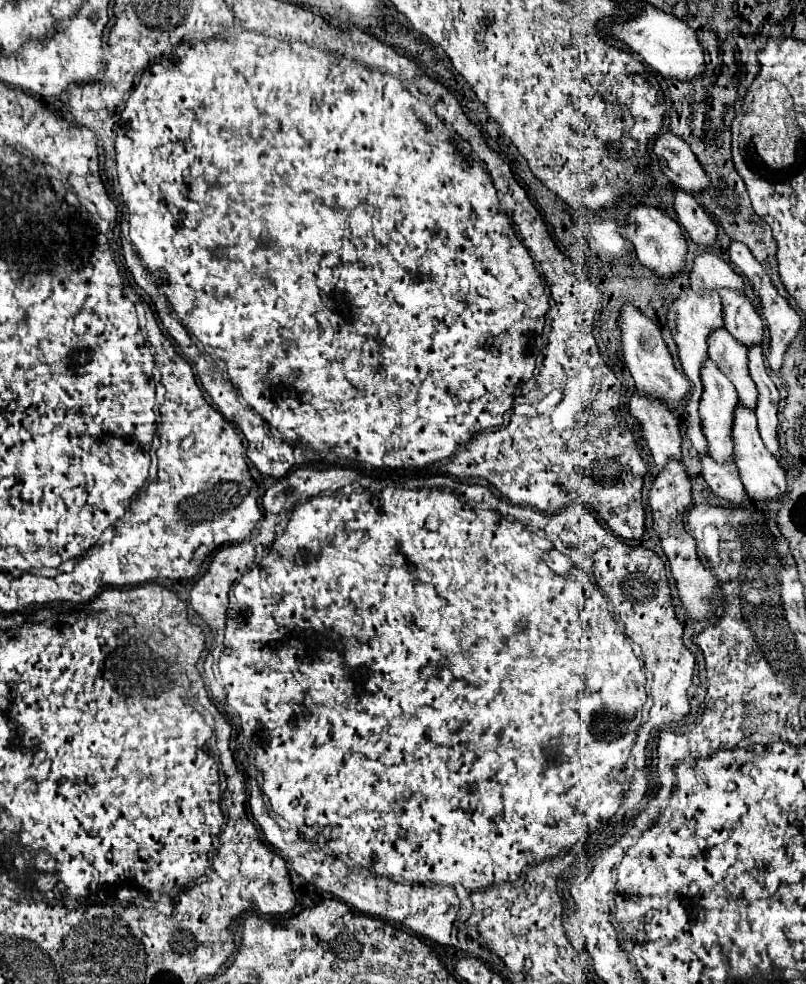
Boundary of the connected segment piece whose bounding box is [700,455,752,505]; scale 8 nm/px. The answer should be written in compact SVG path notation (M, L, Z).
M700 455L700 463L702 463L702 475L706 483L718 497L730 501L732 505L752 503L746 491L742 489L742 481L734 463L716 463L710 455Z

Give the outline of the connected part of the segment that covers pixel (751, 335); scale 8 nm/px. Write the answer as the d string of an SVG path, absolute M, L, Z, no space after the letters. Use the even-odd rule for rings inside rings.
M722 289L718 293L722 297L722 317L726 329L744 345L760 343L764 337L764 325L750 299L742 291Z

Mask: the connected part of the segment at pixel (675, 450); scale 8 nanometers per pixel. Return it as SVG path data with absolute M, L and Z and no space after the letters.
M632 389L628 397L630 413L642 423L642 437L646 439L656 465L662 469L670 457L680 459L680 421L666 409L666 405L652 395Z

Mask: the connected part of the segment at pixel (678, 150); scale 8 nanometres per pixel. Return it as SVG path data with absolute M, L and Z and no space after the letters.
M666 133L654 141L654 153L658 157L664 175L682 187L686 193L700 193L710 181L700 167L696 155L690 151L688 143L678 139L674 133Z

